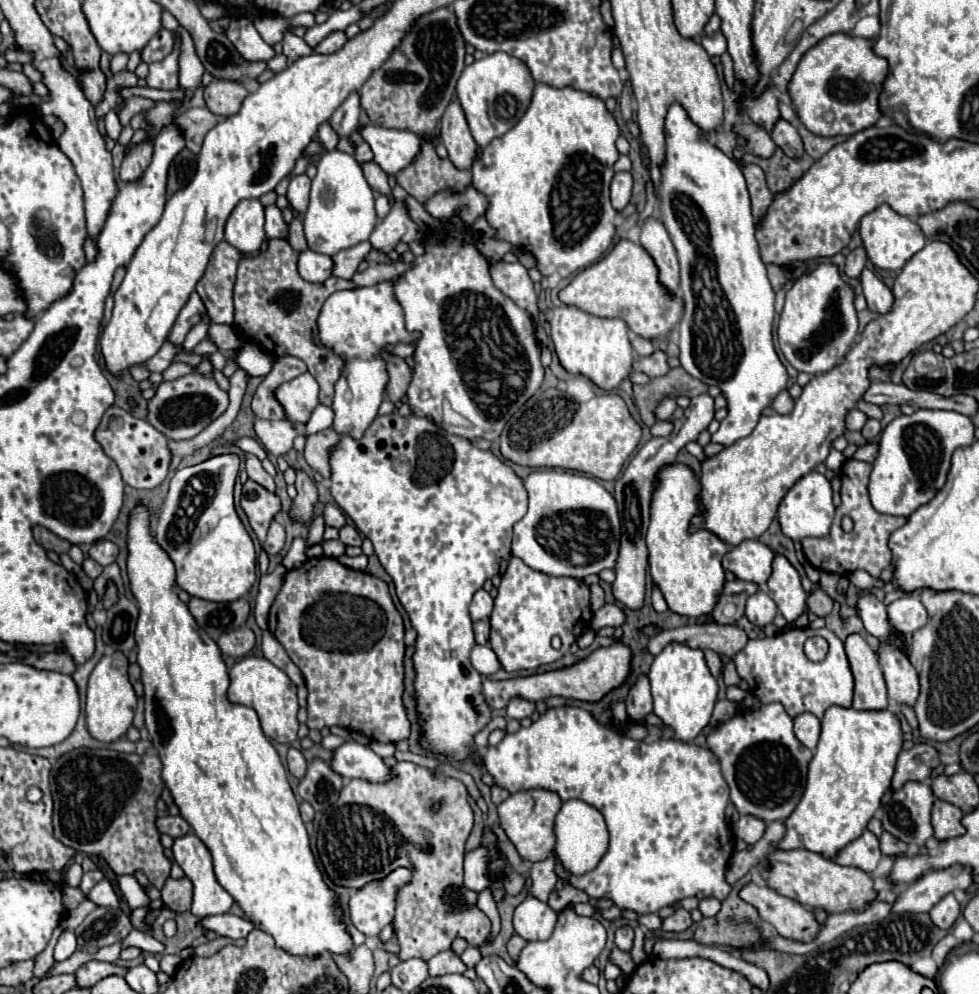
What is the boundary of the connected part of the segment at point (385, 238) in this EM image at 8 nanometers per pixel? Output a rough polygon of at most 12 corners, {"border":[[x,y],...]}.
{"border":[[393,188],[395,204],[369,238],[381,254],[397,242],[423,238],[423,230],[407,216],[407,192]]}

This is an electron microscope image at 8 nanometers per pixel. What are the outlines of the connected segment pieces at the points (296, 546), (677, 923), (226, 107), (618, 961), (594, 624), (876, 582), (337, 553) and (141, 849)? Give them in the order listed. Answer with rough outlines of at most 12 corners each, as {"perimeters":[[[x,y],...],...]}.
{"perimeters":[[[295,538],[283,558],[287,570],[301,566],[305,556],[305,540]],[[675,912],[663,920],[663,932],[683,932],[693,924],[689,912]],[[241,82],[205,86],[207,108],[237,114],[247,90]],[[611,950],[609,960],[625,974],[635,970],[629,952]],[[617,604],[593,612],[591,628],[621,628],[627,616]],[[863,570],[849,574],[855,588],[883,588],[885,582]],[[325,540],[323,554],[331,558],[345,556],[339,540]],[[73,750],[55,838],[161,890],[159,756]]]}

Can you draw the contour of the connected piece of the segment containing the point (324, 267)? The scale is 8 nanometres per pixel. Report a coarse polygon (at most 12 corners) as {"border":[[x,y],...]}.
{"border":[[307,248],[299,274],[307,282],[333,276],[333,260]]}

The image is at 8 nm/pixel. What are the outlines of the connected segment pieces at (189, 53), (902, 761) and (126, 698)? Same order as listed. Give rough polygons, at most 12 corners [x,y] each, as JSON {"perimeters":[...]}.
{"perimeters":[[[163,12],[163,28],[181,38],[179,88],[189,100],[201,86],[205,68],[193,36]],[[931,744],[901,750],[891,784],[925,782],[939,764]],[[103,656],[85,702],[93,738],[123,738],[137,696],[127,656]]]}

